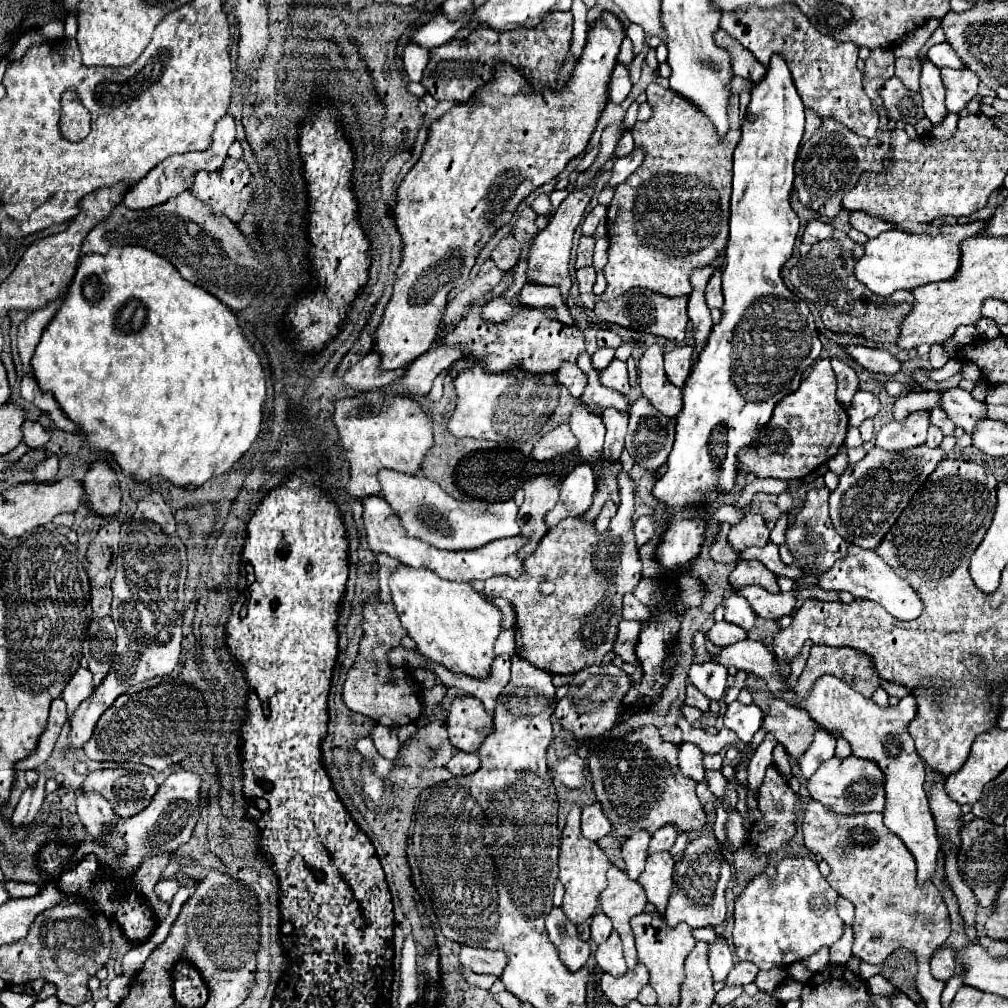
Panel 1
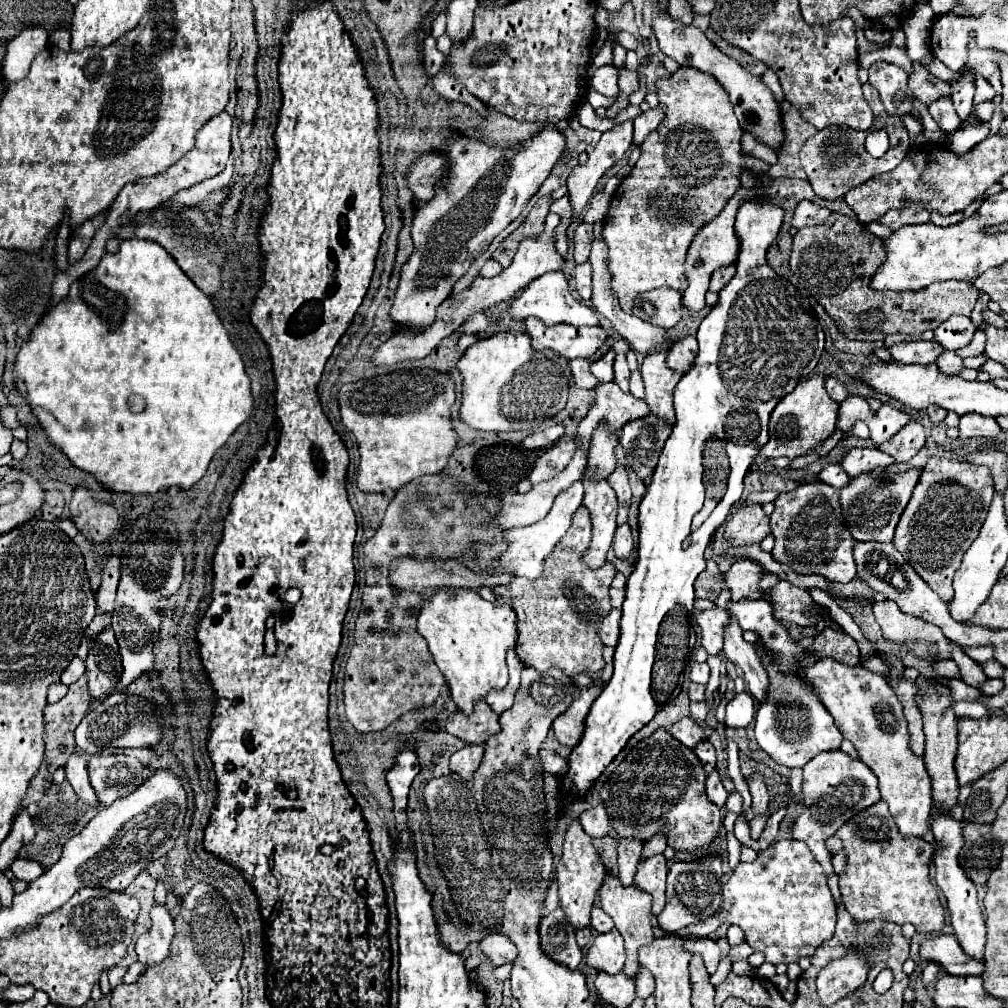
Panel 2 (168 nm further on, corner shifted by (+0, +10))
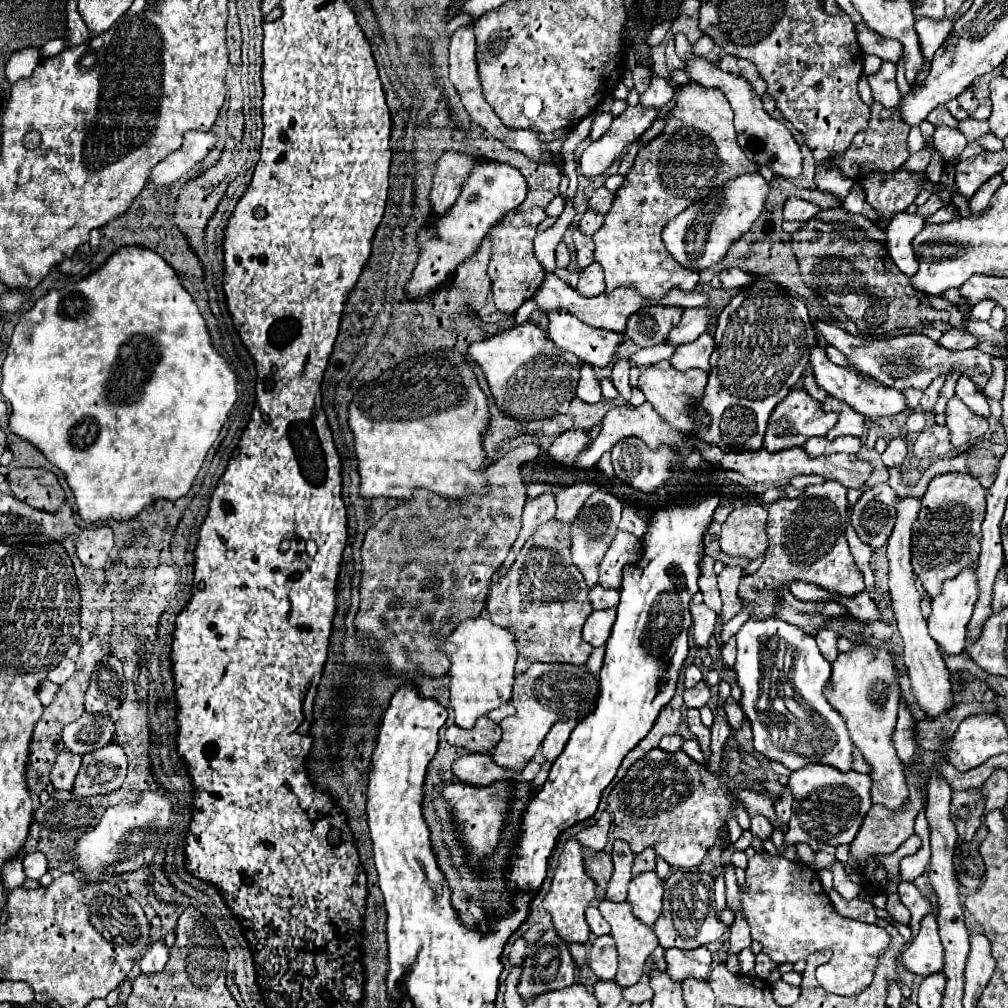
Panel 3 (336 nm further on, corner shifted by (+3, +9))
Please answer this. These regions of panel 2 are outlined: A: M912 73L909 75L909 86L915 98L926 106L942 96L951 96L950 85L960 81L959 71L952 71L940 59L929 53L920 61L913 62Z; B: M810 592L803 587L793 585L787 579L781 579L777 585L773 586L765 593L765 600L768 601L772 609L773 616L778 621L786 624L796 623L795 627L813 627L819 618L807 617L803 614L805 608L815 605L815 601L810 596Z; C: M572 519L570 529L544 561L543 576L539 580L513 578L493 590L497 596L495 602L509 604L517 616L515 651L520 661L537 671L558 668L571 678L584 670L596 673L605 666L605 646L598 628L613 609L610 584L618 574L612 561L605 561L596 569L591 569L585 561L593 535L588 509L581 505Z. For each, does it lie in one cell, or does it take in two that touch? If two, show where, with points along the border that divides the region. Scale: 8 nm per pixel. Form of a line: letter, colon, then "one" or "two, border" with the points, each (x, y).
A: two, border (920, 60), (934, 75), (950, 83)
B: one
C: one

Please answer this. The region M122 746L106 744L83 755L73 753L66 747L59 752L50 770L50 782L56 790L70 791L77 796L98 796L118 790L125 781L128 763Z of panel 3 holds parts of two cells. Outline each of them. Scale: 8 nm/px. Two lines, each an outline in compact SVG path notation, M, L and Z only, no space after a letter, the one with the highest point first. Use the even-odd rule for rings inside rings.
M106 744L82 755L81 767L70 792L98 796L118 790L125 781L128 763L122 746Z
M66 747L59 752L50 770L50 782L56 790L70 791L81 767L82 755L69 751Z

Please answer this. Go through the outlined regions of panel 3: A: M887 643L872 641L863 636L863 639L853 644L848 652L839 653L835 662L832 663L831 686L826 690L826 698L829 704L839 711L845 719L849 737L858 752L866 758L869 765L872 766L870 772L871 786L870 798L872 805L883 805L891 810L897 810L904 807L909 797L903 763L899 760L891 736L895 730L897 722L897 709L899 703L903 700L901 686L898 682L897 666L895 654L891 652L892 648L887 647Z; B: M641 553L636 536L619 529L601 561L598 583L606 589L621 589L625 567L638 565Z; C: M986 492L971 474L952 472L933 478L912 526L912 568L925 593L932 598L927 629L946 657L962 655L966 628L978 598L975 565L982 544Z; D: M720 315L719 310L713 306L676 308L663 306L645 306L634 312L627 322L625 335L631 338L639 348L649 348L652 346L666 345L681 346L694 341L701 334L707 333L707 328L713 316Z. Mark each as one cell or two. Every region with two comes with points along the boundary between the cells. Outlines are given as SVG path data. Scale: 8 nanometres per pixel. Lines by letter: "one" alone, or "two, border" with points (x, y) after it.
A: one
B: one
C: two, border (974, 566), (964, 567), (954, 576), (947, 578), (940, 585), (940, 589), (932, 599)
D: two, border (683, 309), (680, 319), (667, 336), (668, 342)

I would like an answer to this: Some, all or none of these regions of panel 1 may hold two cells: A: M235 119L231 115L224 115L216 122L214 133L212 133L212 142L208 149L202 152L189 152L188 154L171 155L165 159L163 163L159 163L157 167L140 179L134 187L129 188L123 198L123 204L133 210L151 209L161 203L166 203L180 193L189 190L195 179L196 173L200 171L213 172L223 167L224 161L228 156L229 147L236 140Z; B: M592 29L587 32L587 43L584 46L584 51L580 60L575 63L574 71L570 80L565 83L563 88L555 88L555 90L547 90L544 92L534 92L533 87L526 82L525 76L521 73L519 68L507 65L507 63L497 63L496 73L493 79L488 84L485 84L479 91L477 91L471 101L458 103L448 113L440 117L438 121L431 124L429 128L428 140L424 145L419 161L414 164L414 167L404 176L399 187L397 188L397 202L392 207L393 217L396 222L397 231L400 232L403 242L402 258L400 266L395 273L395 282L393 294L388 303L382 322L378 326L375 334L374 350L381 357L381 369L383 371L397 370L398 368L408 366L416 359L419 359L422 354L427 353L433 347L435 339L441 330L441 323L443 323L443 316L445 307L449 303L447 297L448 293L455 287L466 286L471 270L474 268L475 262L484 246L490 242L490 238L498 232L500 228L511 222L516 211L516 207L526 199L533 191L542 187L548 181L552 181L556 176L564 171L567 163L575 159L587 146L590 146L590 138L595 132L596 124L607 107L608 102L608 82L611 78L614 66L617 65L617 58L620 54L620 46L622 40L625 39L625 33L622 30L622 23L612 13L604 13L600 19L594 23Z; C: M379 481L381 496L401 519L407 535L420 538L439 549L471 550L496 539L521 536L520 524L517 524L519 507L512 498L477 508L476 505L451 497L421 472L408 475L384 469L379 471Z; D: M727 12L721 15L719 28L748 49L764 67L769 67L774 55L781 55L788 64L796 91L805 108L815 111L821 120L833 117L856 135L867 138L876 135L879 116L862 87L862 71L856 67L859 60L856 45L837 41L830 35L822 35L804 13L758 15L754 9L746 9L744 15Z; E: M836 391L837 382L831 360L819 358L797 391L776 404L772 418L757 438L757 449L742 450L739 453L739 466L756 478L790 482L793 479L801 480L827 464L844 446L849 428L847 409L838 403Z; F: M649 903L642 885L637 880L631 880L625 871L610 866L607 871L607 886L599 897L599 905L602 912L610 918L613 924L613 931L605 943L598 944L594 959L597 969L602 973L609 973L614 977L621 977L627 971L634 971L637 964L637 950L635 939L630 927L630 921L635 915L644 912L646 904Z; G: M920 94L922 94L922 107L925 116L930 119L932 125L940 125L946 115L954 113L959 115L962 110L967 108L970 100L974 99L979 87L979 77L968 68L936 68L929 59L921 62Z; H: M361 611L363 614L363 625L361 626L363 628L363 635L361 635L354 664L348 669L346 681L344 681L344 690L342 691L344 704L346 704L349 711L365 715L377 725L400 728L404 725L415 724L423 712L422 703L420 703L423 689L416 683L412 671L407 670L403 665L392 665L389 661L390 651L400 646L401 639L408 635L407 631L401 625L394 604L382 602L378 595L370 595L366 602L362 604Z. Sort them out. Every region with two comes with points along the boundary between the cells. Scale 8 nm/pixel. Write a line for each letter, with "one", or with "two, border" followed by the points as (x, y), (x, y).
A: one
B: one
C: one
D: one
E: one
F: two, border (613, 930), (621, 940), (622, 954), (627, 970)
G: two, border (940, 68), (939, 75), (944, 87), (944, 104), (948, 112)
H: one

